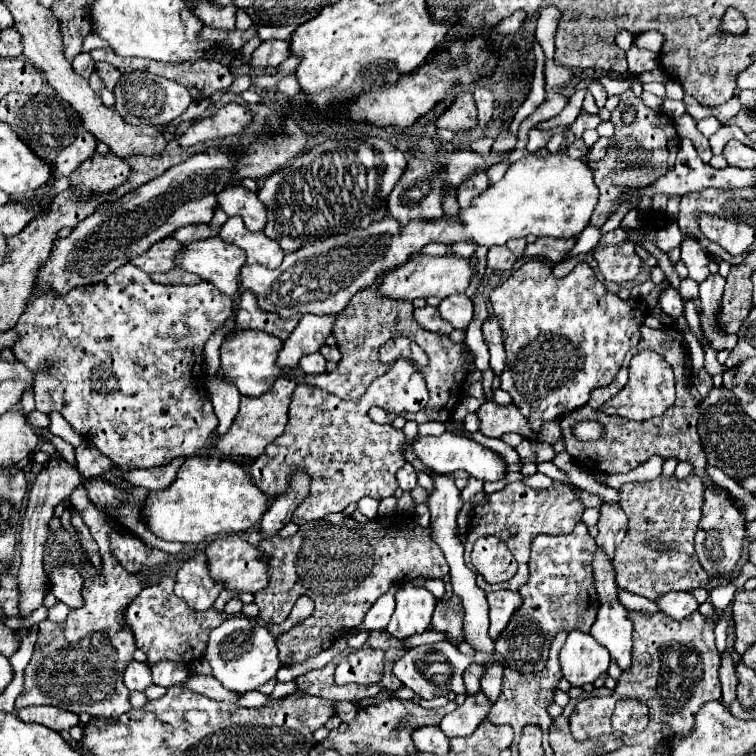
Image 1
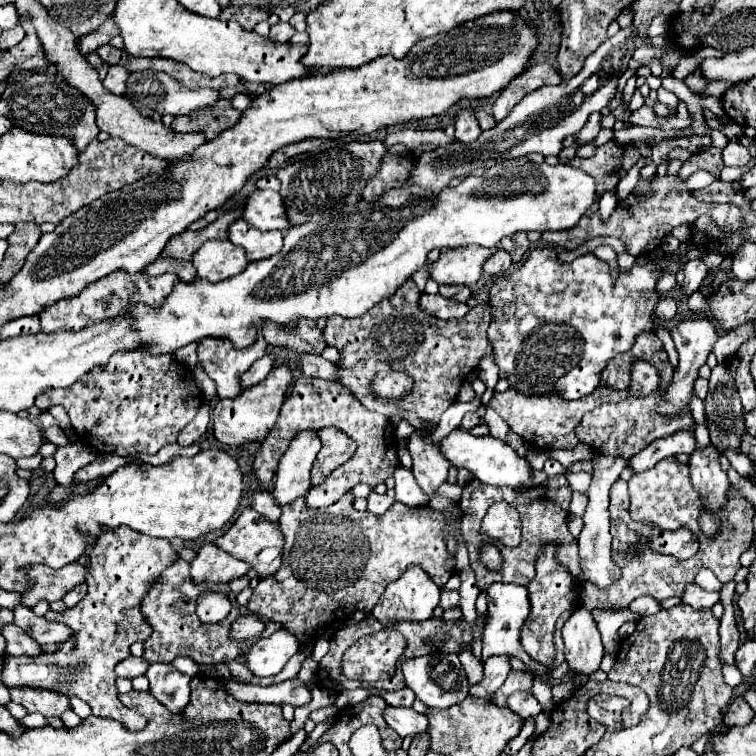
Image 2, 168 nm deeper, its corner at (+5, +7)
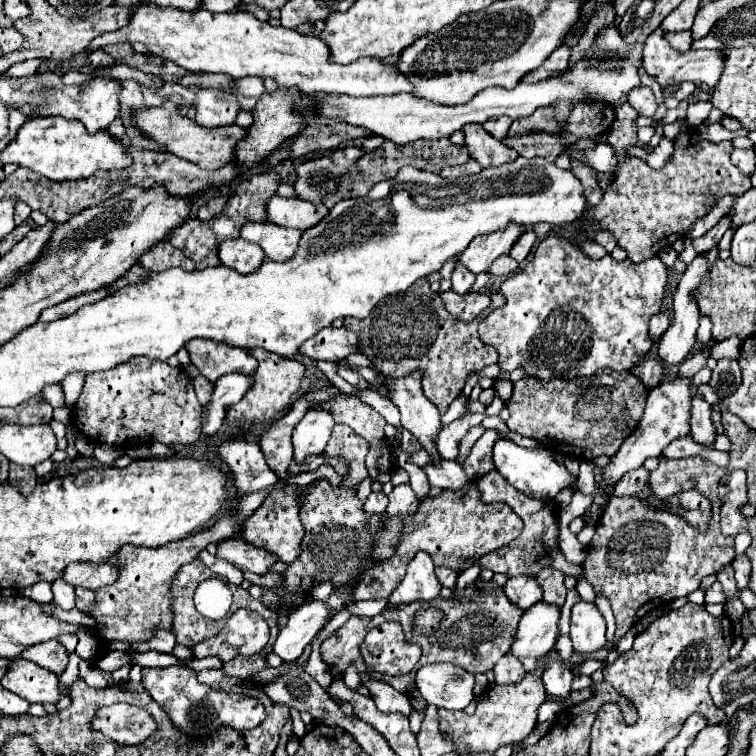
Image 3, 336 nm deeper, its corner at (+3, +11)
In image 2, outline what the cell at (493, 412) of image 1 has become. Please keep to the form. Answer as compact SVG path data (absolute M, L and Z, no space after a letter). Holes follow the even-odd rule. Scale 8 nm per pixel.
M600 385L592 395L586 395L578 401L568 401L562 399L560 395L552 393L552 395L542 395L542 397L532 397L532 395L524 395L518 389L508 389L504 393L494 393L492 401L488 403L494 411L498 411L498 415L510 425L510 429L514 433L518 433L520 437L524 437L524 441L538 445L538 449L542 451L552 451L552 449L572 449L576 447L580 441L576 437L576 427L582 421L582 417L586 413L590 413L596 405L604 403L604 401L614 401L614 389Z

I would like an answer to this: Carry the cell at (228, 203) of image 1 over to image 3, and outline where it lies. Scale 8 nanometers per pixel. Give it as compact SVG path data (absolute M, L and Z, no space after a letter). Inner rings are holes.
M272 195L266 203L268 223L276 223L292 229L310 229L328 213L326 205L314 205L308 201L300 201L298 197L280 197Z

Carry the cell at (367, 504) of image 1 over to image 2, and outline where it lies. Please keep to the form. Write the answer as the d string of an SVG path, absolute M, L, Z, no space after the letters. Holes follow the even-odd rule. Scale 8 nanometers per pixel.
M370 493L368 497L368 511L374 515L382 515L390 505L394 503L394 497L390 495L378 495L378 493Z

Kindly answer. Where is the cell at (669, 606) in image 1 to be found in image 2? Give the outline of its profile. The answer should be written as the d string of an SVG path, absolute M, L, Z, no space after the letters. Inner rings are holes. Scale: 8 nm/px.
M688 585L686 593L682 595L682 601L696 607L696 609L712 609L718 603L718 593L716 591L706 591L698 585Z

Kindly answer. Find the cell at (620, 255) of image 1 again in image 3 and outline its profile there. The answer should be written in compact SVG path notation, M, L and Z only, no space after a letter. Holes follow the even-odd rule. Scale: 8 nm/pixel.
M624 103L616 109L612 129L606 143L610 143L620 159L620 169L614 175L614 181L604 189L604 197L592 209L586 209L584 219L578 225L592 223L598 229L614 231L618 245L626 249L630 261L642 263L658 255L664 247L670 247L676 239L682 239L696 219L708 213L704 205L710 195L742 195L750 189L750 177L744 177L736 165L730 161L732 143L710 143L698 135L696 129L682 129L674 139L676 151L672 159L664 165L662 171L650 169L642 159L626 159L626 147L636 143L636 125L634 119L638 113Z

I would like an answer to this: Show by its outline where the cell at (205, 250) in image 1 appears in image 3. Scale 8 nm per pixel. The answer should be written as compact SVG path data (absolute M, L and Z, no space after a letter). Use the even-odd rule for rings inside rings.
M232 239L220 243L218 259L224 267L236 269L238 273L246 275L260 267L260 263L264 261L264 251L258 245L248 243L244 239Z

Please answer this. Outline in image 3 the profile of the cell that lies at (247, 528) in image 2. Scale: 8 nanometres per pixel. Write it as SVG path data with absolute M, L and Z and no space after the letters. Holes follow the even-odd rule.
M286 485L284 489L272 491L262 501L262 505L246 519L246 525L244 525L242 533L240 533L240 539L244 543L266 549L268 553L276 555L284 563L292 563L300 553L300 539L304 535L304 527L302 527L300 519L298 519L300 493L302 491L304 491L304 487L290 487L290 485Z

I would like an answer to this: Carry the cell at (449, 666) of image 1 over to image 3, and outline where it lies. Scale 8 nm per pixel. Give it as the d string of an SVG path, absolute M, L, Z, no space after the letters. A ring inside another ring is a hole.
M432 663L416 671L416 689L422 697L444 709L464 709L474 699L474 677L452 663Z

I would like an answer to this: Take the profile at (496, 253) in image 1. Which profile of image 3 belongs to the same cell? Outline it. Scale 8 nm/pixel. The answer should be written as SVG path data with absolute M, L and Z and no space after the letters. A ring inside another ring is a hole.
M504 255L504 257L498 257L498 259L490 265L488 273L490 273L490 275L498 275L498 277L508 277L508 275L512 275L516 269L518 269L518 263L516 263L510 255Z

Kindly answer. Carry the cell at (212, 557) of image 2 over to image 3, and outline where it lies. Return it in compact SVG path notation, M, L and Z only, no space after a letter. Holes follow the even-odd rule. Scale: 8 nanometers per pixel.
M228 539L218 543L216 557L226 559L240 571L252 571L252 573L268 573L268 567L276 561L276 557L264 549L252 547L240 539Z

